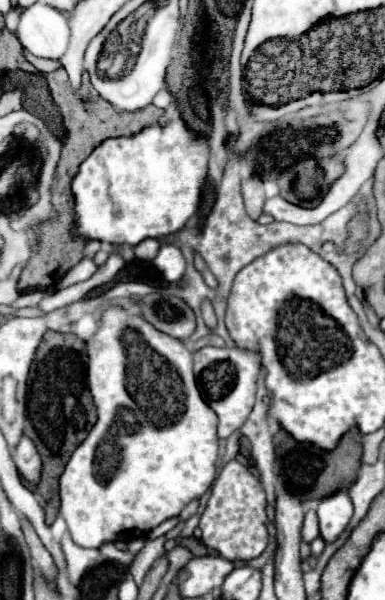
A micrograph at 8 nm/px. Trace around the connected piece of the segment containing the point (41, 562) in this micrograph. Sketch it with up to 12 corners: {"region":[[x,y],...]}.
{"region":[[22,517],[22,533],[32,563],[50,581],[56,577],[50,553],[40,545],[32,523]]}

